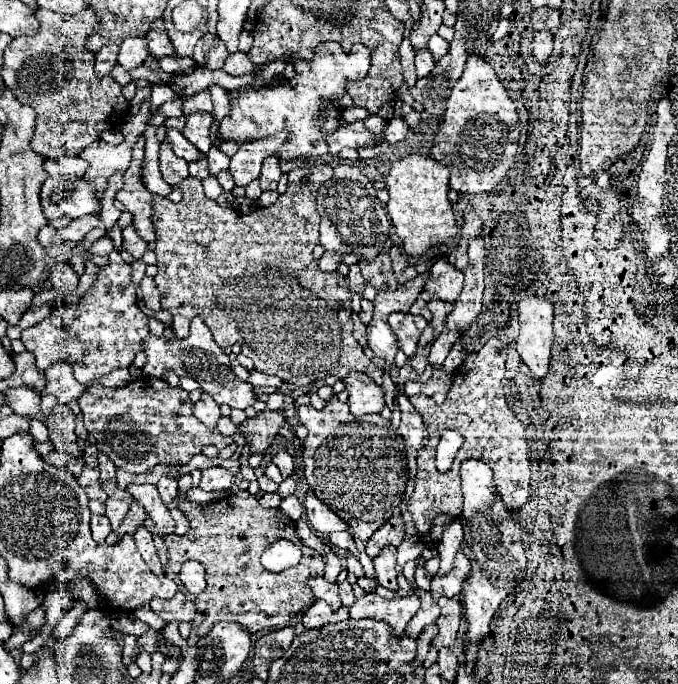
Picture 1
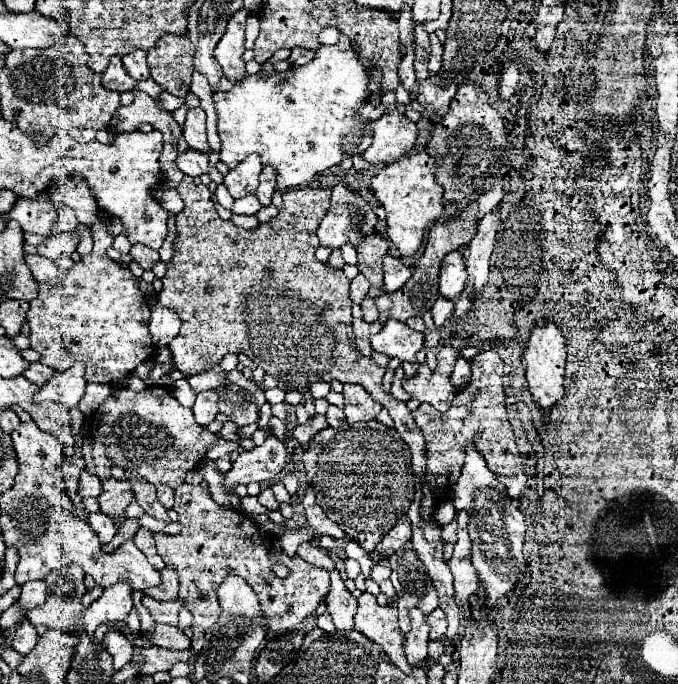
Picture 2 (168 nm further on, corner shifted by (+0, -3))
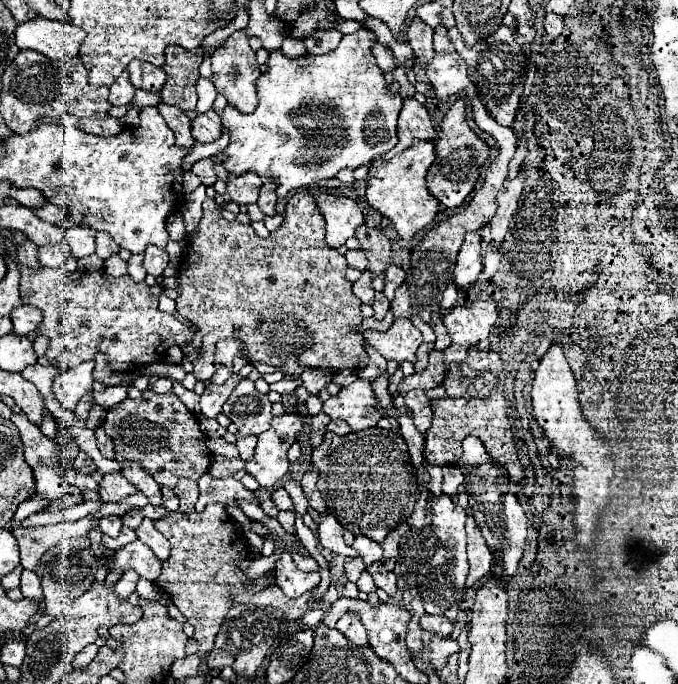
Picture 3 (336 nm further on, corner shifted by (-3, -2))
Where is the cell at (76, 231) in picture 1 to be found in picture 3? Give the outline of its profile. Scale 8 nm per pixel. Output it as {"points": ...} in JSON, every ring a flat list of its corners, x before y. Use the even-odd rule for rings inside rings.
{"points":[[61,242,61,244,57,244,57,246,41,246,37,260,39,260,41,266,57,268,57,266,61,266,69,256,71,256,69,244,67,244,67,242]]}

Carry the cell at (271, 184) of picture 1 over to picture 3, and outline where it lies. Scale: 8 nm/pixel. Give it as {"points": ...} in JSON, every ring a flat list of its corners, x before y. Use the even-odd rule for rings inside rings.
{"points":[[265,182,261,186,261,192,259,192,259,200,257,200,259,208,267,214,267,216,275,216,275,204,277,204,277,194,275,194,275,184,271,182]]}

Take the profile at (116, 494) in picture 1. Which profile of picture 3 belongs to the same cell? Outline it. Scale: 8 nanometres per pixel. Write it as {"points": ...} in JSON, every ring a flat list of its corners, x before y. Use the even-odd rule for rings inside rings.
{"points":[[121,472,105,474,99,484,99,496,103,502,119,502,135,492,137,492,137,488,131,482,127,482]]}

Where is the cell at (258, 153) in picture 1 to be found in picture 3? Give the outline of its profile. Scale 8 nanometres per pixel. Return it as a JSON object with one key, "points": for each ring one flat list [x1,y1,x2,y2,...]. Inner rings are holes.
{"points":[[247,172,247,174,237,176,235,180,227,182,227,194,239,206,249,206,249,204,257,202,257,194,259,194,261,184,263,184,261,176,255,176,253,172]]}

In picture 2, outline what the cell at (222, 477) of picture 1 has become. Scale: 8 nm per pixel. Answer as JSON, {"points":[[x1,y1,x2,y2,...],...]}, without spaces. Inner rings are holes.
{"points":[[268,435,266,443,254,447,252,451,244,451,228,473,224,473,224,487,228,491,236,491,236,487,248,485,252,481,270,481,286,467,286,447,274,435]]}

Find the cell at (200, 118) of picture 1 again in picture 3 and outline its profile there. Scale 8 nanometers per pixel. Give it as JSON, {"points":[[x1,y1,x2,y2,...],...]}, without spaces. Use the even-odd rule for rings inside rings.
{"points":[[209,110,205,114,197,114,197,118,193,120,193,138,195,142,213,142,221,136,221,118,215,110]]}

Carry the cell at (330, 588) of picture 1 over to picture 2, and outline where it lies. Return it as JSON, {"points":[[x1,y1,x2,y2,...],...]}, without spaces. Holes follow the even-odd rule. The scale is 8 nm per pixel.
{"points":[[330,571,330,579,332,579,332,587,326,595,328,613,332,615,336,629,354,629,352,617,356,613,356,599,344,587,344,581,340,579,338,571]]}

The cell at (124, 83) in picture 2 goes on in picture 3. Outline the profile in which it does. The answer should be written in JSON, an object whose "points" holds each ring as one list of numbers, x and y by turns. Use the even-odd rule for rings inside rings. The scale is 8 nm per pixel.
{"points":[[123,72,123,76,119,76,119,80,115,80,115,84,111,84,111,94,109,94,109,102,113,106,125,106,131,102,135,88,131,88,129,82,129,72]]}

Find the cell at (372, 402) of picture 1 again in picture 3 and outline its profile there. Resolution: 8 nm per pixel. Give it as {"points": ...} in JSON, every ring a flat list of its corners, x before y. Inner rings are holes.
{"points":[[357,378,353,384,343,386,337,396,331,396,323,404,323,412,333,420,345,420,355,432,373,428,381,418,373,402,371,382,365,378]]}

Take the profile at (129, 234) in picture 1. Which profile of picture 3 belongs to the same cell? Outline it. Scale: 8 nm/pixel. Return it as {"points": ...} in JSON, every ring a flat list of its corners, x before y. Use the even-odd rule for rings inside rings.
{"points":[[151,246,145,250,145,260,143,260,143,266,147,270,147,274,153,274,153,276,159,276,163,274,163,270,167,268,169,264,169,256,163,248,157,248,157,246]]}

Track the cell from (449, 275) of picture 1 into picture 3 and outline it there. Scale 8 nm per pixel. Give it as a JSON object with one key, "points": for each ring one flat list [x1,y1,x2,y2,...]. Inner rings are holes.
{"points":[[471,232,465,236,465,242,457,256,457,268,455,268,455,284,459,288,471,286,477,280,479,272,483,270,481,242,483,238,477,232]]}

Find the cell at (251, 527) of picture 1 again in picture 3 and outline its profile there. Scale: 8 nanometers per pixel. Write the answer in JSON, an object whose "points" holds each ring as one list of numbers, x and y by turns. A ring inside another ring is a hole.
{"points":[[179,480,173,490,181,500,177,512,169,512,169,516,155,520,155,528,171,542,171,554,161,562,161,574,155,578,155,584,171,598,171,602,181,610,187,622,195,628,195,640,199,644,199,652,207,654,213,648,215,636,225,620,231,604,255,604,255,606,275,606,281,608,289,622,301,620,303,614,311,606,311,592,301,596,299,600,289,600,283,596,277,584,267,586,263,592,249,592,245,588,247,576,237,568,235,562,249,556,245,538,239,526,233,526,223,504,207,504,203,512,195,510,199,488,197,482]]}

